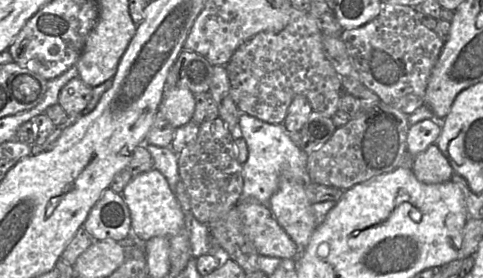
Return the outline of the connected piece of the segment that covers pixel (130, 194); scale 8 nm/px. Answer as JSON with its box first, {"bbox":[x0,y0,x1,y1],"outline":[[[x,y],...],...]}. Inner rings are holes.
{"bbox":[121,169,185,241],"outline":[[[156,169],[133,177],[125,186],[121,195],[131,215],[131,230],[142,241],[157,236],[175,236],[185,225],[185,217],[180,203],[172,191],[167,179]]]}

